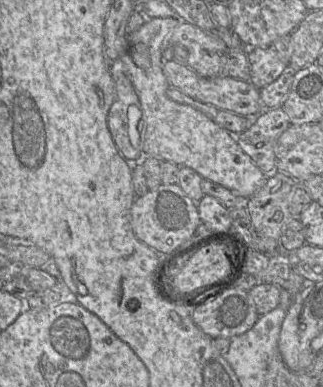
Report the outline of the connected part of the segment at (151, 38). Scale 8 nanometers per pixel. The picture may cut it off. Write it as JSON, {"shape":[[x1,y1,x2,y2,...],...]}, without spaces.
{"shape":[[172,17,153,18,128,34,128,49,121,57,114,61,114,70,121,70,131,81,138,96,142,117,138,122,137,133,141,152,160,161,170,161,179,167,189,167,196,171,202,179,208,179,214,183,231,190,238,196,251,197,264,183,267,176,264,174,239,147,236,136,218,126,202,112,193,107,177,103,167,96,169,83,163,73,163,42,169,34,178,26,179,20]]}

